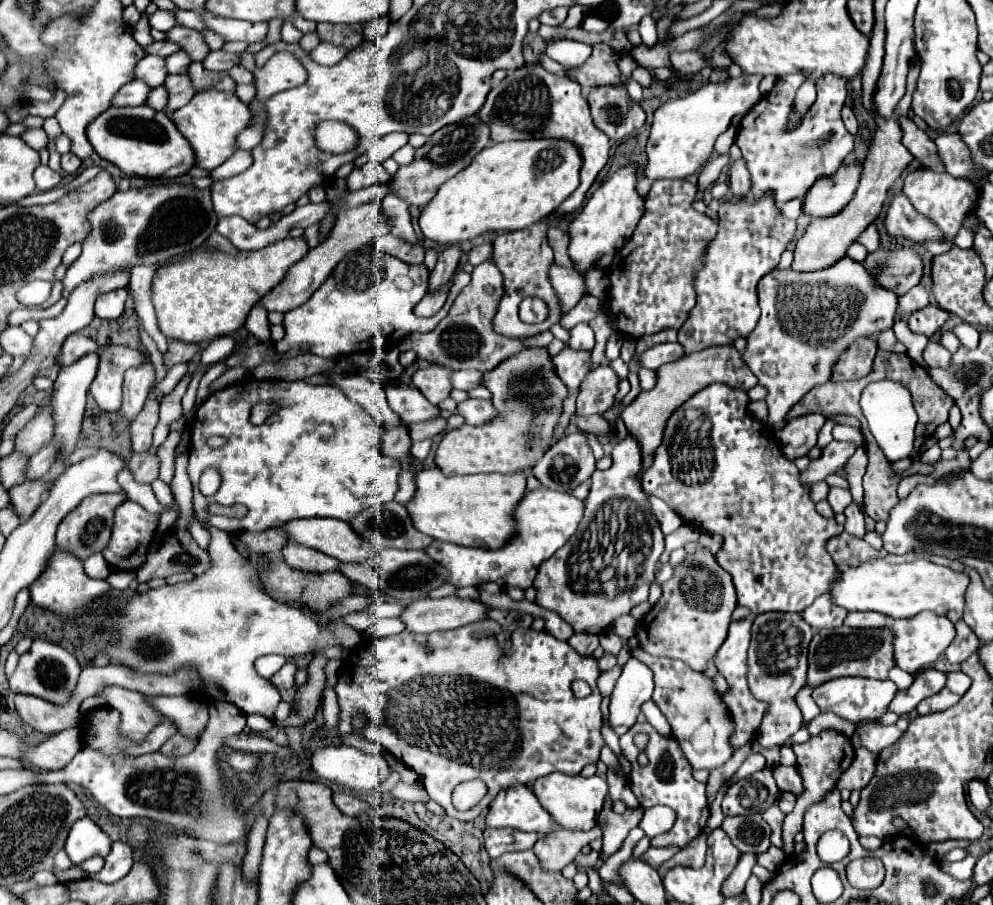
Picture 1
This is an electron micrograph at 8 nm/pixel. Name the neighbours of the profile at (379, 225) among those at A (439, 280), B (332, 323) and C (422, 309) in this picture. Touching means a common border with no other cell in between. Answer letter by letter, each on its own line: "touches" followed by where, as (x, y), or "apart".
A: apart
B: touches (327, 277)
C: apart

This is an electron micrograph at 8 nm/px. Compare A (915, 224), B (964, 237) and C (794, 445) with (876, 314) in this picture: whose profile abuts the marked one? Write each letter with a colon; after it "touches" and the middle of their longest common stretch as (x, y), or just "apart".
A: apart
B: apart
C: touches (781, 427)

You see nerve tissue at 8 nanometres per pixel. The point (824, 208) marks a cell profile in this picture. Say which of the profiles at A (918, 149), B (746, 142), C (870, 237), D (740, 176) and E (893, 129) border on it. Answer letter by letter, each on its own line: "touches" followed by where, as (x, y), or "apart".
A: apart
B: touches (822, 178)
C: apart
D: apart
E: touches (847, 203)

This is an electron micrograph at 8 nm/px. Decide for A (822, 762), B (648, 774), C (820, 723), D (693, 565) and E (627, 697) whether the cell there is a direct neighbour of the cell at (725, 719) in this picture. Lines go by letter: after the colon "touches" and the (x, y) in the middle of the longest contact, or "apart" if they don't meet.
A: apart
B: touches (682, 753)
C: apart
D: touches (671, 657)
E: touches (650, 669)

